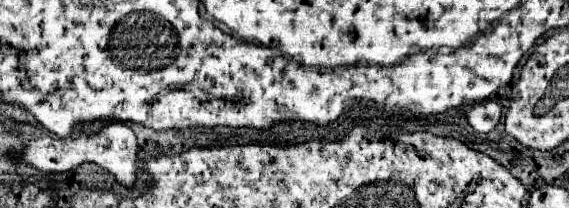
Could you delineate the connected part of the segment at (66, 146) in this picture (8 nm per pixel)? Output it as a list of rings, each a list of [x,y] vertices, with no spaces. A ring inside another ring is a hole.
[[[112,123],[112,125],[104,127],[100,133],[92,135],[92,137],[78,135],[76,139],[74,137],[34,139],[34,141],[26,143],[22,159],[26,163],[30,163],[32,167],[44,171],[44,173],[70,171],[70,169],[76,169],[84,161],[94,161],[100,167],[104,167],[116,179],[118,185],[122,185],[124,189],[132,189],[134,183],[136,183],[136,171],[138,171],[138,151],[140,151],[140,147],[138,147],[134,131],[126,125],[122,125],[122,123]]]

